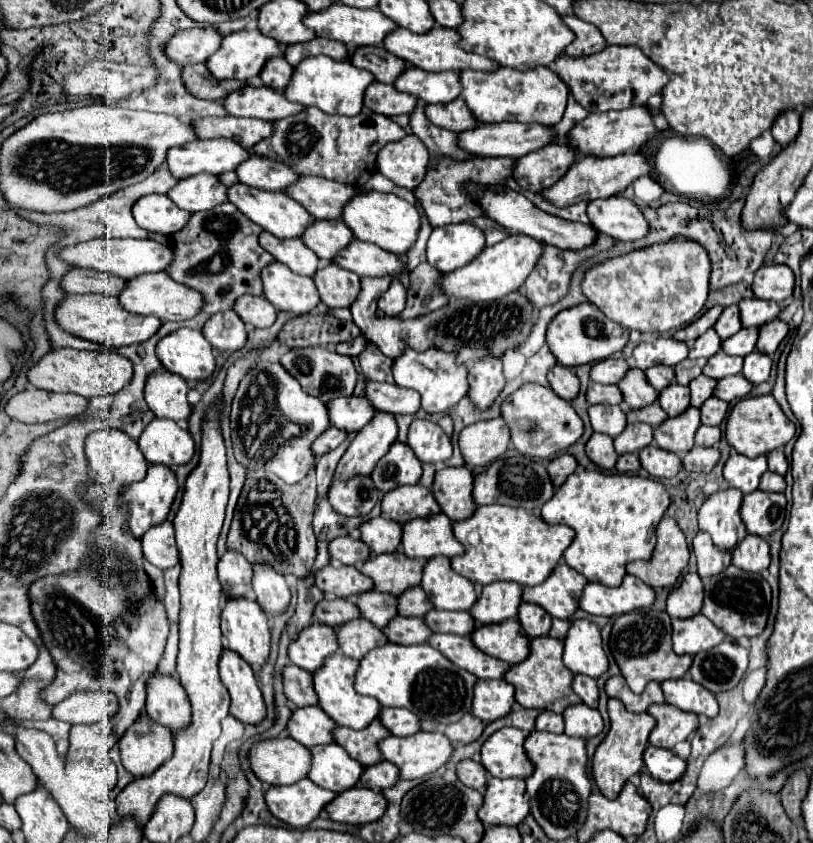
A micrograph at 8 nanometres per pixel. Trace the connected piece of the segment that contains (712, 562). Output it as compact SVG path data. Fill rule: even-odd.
M699 532L693 538L693 552L697 556L697 568L701 578L711 578L731 564L731 554L719 552L707 532Z

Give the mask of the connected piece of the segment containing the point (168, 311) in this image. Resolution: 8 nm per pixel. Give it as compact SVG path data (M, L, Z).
M153 272L153 274L143 274L143 276L135 276L133 280L127 280L125 288L119 292L119 304L133 314L141 314L141 316L155 316L161 322L165 320L187 320L193 318L195 314L199 314L203 300L201 294L175 282L171 276L167 276L167 272Z

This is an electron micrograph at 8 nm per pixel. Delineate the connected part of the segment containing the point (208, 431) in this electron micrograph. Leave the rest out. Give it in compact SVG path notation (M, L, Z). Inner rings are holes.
M225 400L213 402L201 422L201 452L199 464L191 470L185 482L185 492L179 510L173 518L175 538L181 558L181 614L179 614L179 654L177 654L177 676L191 702L191 724L175 732L173 756L163 762L155 772L133 778L117 796L117 814L131 814L139 826L149 820L159 796L171 792L183 798L191 798L203 790L207 782L209 756L213 742L221 734L221 720L229 714L229 694L219 680L219 654L223 650L219 630L219 608L223 606L223 588L217 576L217 550L215 542L221 532L227 496L229 496L229 472L225 442L221 434L221 420L225 412Z

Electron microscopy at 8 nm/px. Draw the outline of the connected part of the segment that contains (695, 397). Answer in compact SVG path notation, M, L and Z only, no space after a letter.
M703 374L699 378L695 378L695 380L691 380L691 384L689 384L689 388L691 388L691 406L699 408L713 394L715 384L717 384L715 380L711 380L711 378L703 376Z

